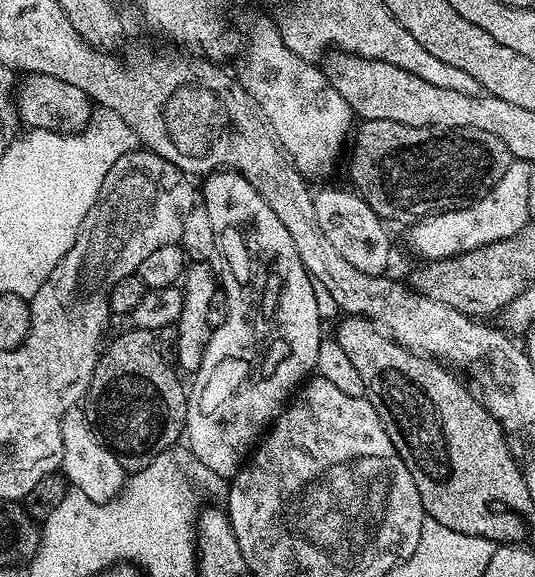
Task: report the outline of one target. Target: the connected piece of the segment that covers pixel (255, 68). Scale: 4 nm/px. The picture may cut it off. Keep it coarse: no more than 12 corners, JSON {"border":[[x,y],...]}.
{"border":[[250,28],[239,81],[306,179],[332,172],[355,115],[320,65]]}

